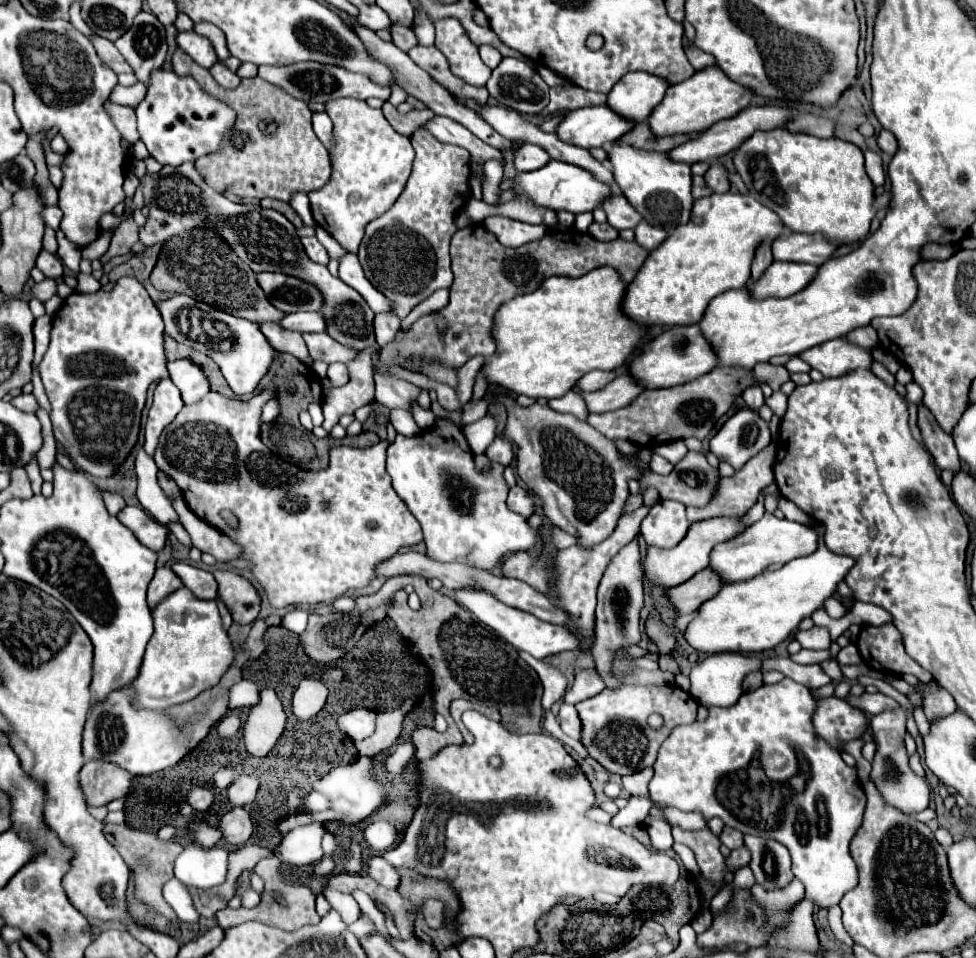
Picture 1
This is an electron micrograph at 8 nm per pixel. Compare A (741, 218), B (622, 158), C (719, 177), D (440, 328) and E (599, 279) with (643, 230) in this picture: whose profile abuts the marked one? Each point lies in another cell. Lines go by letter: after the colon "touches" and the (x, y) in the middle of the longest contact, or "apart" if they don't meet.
A: touches (660, 243)
B: touches (656, 226)
C: apart
D: touches (641, 245)
E: apart

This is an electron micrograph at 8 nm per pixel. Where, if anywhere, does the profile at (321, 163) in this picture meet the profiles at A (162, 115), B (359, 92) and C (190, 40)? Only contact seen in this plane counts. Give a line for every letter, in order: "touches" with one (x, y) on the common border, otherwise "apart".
A: touches (213, 97)
B: touches (280, 89)
C: touches (193, 59)

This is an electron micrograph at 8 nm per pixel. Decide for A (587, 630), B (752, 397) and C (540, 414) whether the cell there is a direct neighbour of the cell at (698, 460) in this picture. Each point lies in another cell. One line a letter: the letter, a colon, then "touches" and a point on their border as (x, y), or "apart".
A: touches (632, 511)
B: apart
C: touches (624, 503)

